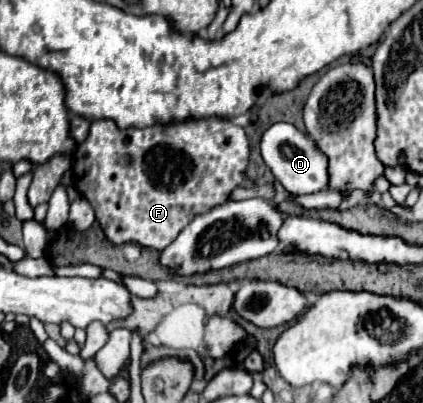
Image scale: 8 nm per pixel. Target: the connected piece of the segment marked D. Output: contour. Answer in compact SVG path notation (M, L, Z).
M277 122L273 124L261 138L261 154L275 180L291 194L315 194L321 190L329 190L329 172L327 172L327 156L317 148L317 144L299 132L293 124Z

